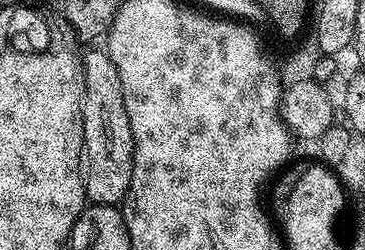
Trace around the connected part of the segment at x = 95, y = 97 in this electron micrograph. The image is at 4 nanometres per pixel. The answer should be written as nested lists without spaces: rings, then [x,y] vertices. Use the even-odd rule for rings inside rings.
[[[105,49],[87,52],[83,55],[81,67],[85,82],[82,101],[85,197],[90,204],[117,205],[128,196],[133,176],[133,134],[131,121],[127,117],[127,105],[123,101],[119,73],[115,69],[115,61],[111,61]]]

